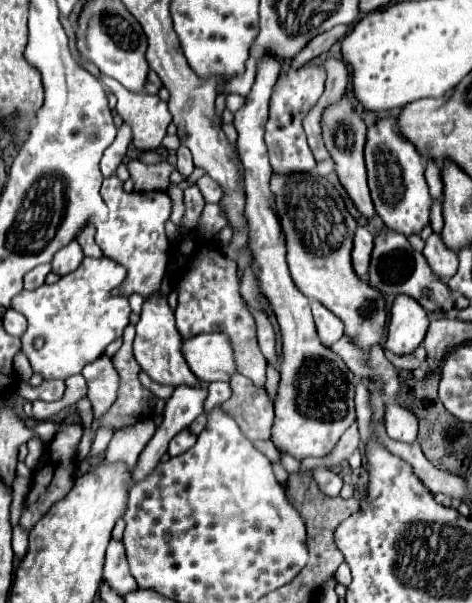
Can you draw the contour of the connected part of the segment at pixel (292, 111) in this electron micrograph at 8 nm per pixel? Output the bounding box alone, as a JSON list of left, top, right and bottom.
[264,62,326,174]

